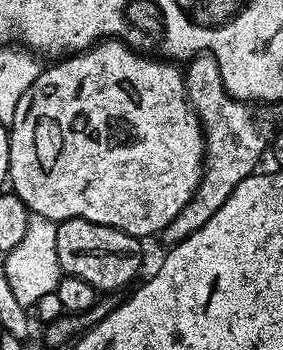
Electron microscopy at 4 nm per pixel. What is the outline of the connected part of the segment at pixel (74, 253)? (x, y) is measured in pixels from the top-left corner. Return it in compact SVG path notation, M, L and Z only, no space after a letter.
M70 218L57 223L56 237L61 273L82 278L82 282L90 282L97 293L119 293L119 288L126 287L140 272L140 263L144 260L144 252L140 249L141 241L114 226L102 226L86 218Z

